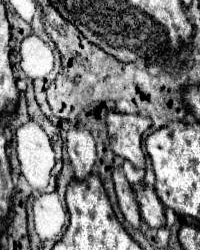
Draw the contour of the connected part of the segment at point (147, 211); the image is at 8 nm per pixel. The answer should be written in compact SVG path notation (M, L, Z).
M138 183L138 185L134 185L134 191L136 191L138 205L140 205L142 221L144 221L146 225L150 225L152 229L164 227L164 225L166 225L164 205L162 205L162 201L158 199L154 187L150 187L150 185L146 185L146 183Z

